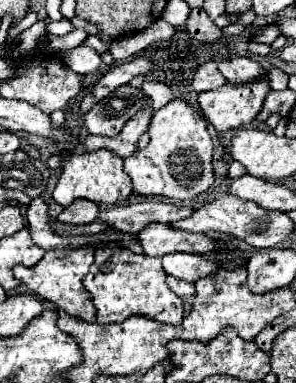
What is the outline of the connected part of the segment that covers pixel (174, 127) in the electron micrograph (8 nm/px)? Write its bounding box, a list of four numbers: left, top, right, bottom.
[125,98,215,200]

